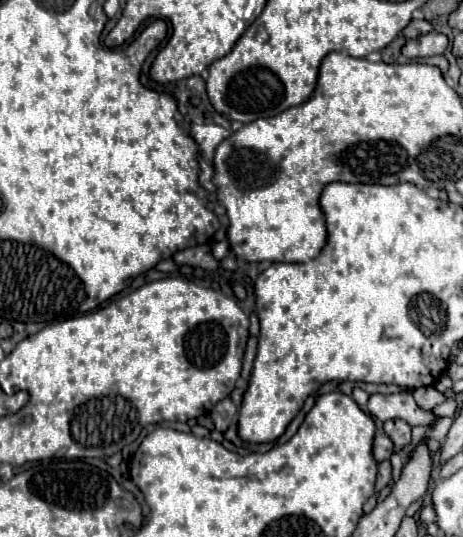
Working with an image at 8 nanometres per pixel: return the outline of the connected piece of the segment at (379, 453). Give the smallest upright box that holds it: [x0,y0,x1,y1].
[373,433,393,463]

